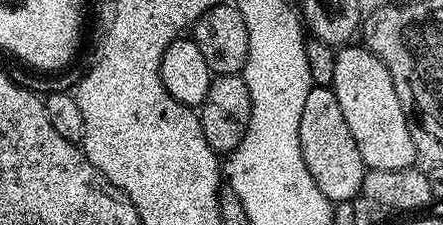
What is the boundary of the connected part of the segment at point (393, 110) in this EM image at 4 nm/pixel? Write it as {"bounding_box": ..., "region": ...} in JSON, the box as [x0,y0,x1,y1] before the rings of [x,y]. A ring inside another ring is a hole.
{"bounding_box":[331,43,419,170],"region":[[[357,43],[346,44],[335,54],[331,88],[335,99],[339,99],[347,127],[351,127],[351,139],[355,139],[355,147],[359,147],[366,170],[413,169],[419,158],[409,130],[411,121],[401,106],[387,66],[370,49]]]}

